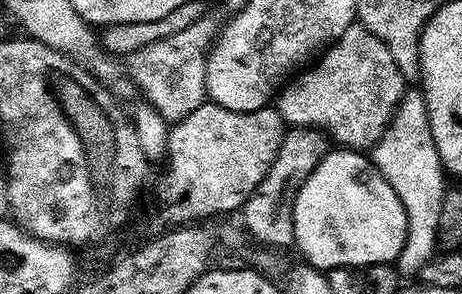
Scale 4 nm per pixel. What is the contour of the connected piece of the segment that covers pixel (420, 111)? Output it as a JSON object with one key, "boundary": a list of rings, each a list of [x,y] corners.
{"boundary":[[[405,92],[388,129],[372,146],[370,160],[376,166],[376,170],[384,176],[386,183],[394,187],[398,199],[402,199],[402,207],[408,220],[408,241],[394,264],[401,278],[415,278],[423,265],[433,260],[437,252],[438,207],[442,207],[446,188],[446,174],[438,159],[438,147],[434,147],[434,135],[430,135],[423,93]]]}

